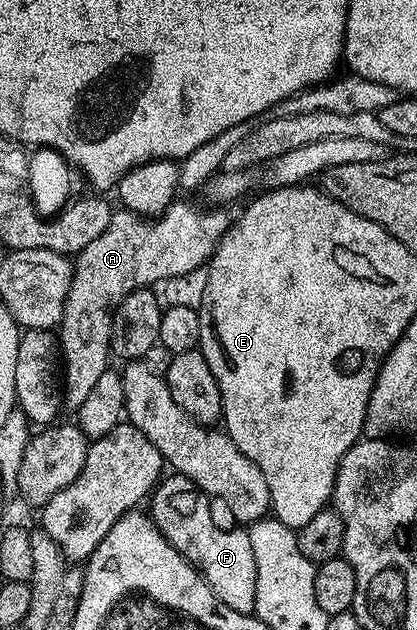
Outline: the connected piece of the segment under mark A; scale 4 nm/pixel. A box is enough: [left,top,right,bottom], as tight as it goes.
[60,201,232,409]

